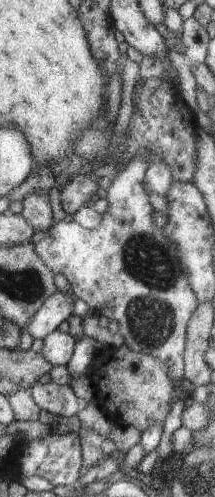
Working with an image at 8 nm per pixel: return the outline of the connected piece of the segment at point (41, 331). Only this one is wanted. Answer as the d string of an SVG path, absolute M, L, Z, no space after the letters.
M54 292L32 316L32 322L28 322L28 326L21 328L21 333L28 332L36 339L57 330L62 322L72 316L75 302L71 303L70 299L63 292Z

